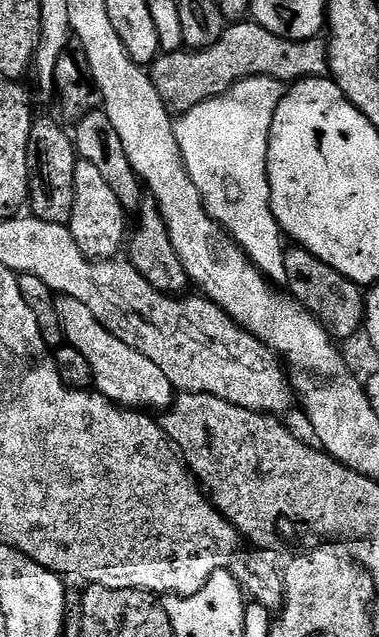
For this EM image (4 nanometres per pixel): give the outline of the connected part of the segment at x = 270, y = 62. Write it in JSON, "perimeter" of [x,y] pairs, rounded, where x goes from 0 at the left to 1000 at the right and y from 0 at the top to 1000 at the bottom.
{"perimeter":[[[620,33],[591,41],[573,64],[533,80],[475,77],[425,83],[393,102],[393,116],[441,173],[475,182],[562,152],[591,149],[639,124],[710,121],[749,133],[797,124],[850,124],[868,111],[863,71],[865,63],[852,58],[755,61],[710,52],[686,36]]]}

